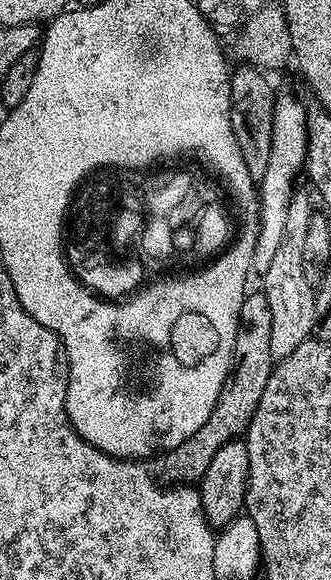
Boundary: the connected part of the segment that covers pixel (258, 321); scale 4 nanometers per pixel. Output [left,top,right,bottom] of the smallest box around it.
[163,291,274,486]

